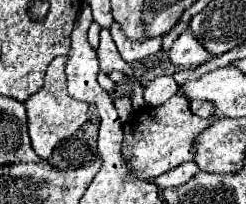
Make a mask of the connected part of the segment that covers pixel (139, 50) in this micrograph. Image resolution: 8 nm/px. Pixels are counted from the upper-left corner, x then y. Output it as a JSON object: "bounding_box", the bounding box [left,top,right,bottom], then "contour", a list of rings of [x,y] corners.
{"bounding_box":[111,23,167,65],"contour":[[[115,23],[111,25],[111,37],[115,41],[115,45],[121,57],[123,57],[123,61],[129,63],[129,65],[135,63],[135,61],[139,61],[139,59],[143,59],[143,57],[147,57],[147,55],[151,55],[151,53],[161,51],[161,43],[163,43],[165,35],[167,33],[139,43],[139,41],[131,41],[131,39],[123,37],[123,31],[119,29],[119,25],[115,25]]]}

